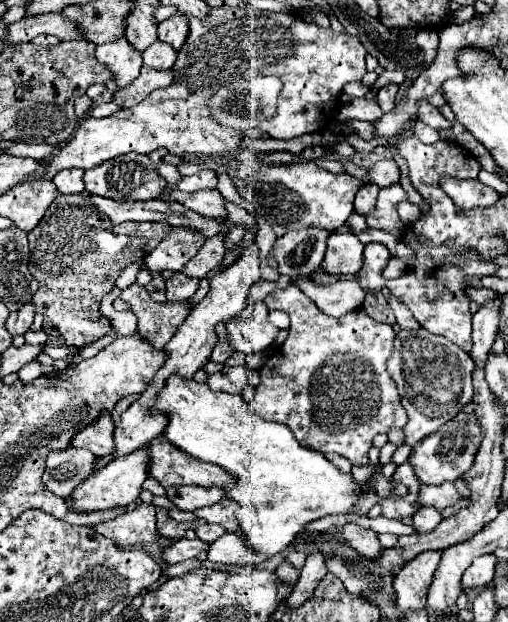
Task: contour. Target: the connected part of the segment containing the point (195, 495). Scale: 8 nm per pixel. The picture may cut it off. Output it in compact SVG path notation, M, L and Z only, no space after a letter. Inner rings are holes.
M177 486L177 488L167 488L167 498L179 508L179 510L195 510L203 506L213 506L225 496L225 490L211 486L211 488L201 488L201 486Z

